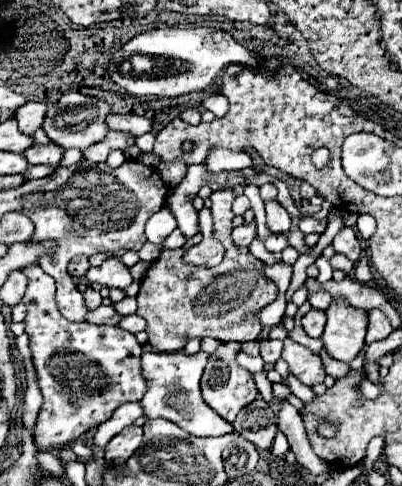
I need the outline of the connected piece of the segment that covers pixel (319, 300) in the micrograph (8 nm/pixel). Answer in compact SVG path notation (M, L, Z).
M313 293L313 295L309 295L309 303L315 307L315 309L321 309L321 311L325 311L329 305L331 305L331 301L333 301L333 297L329 295L329 293Z

